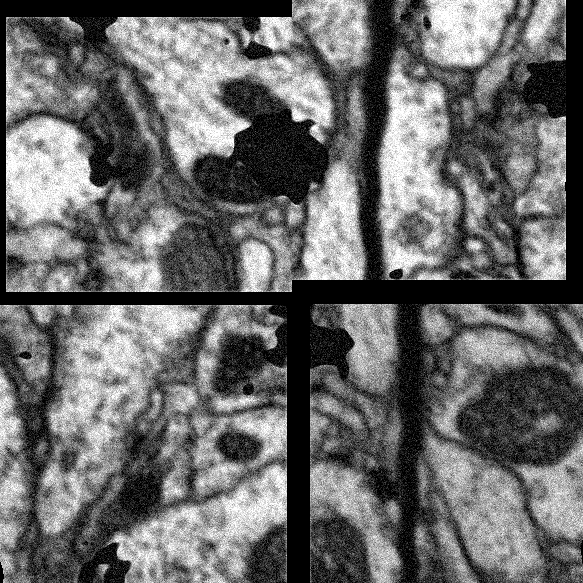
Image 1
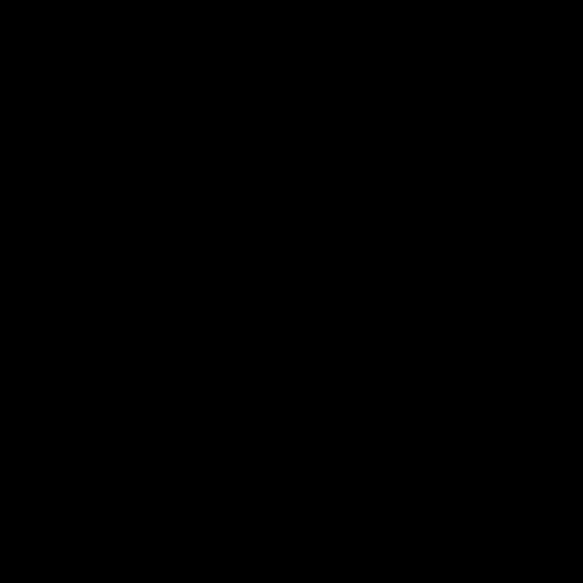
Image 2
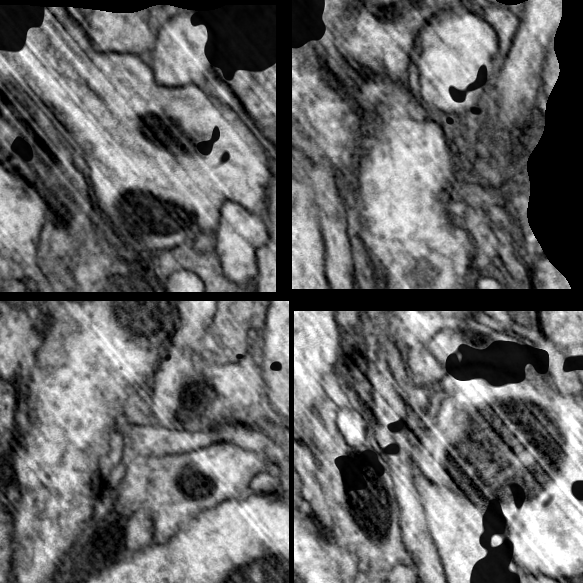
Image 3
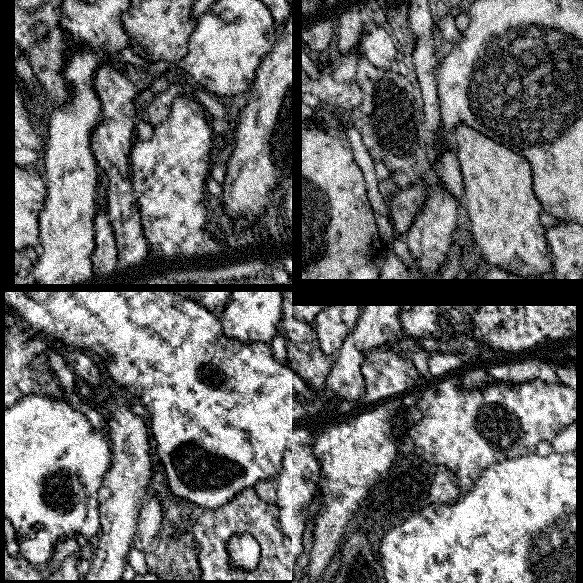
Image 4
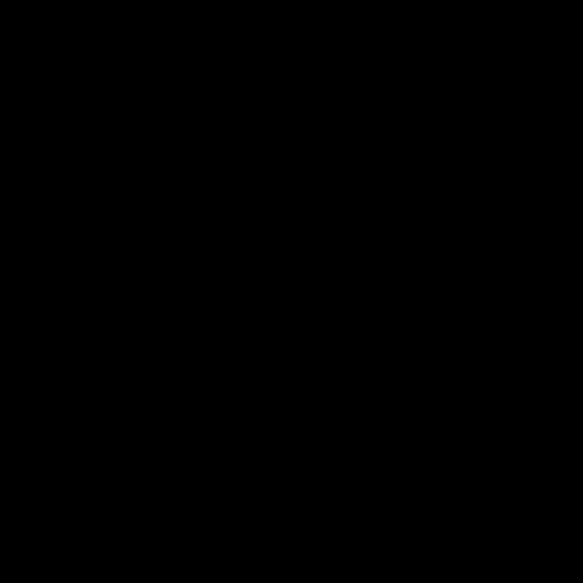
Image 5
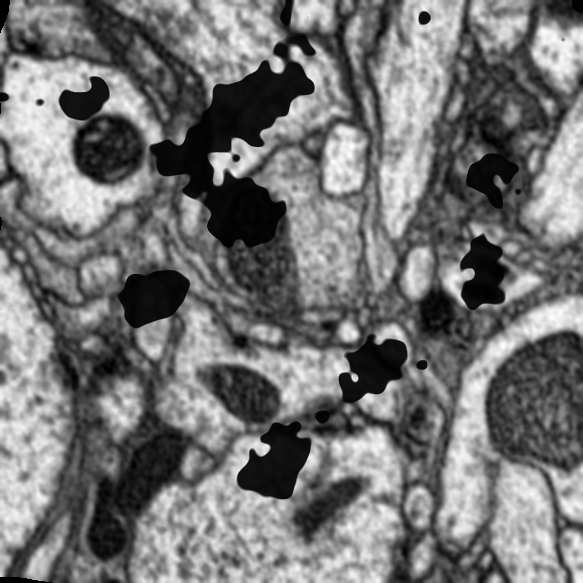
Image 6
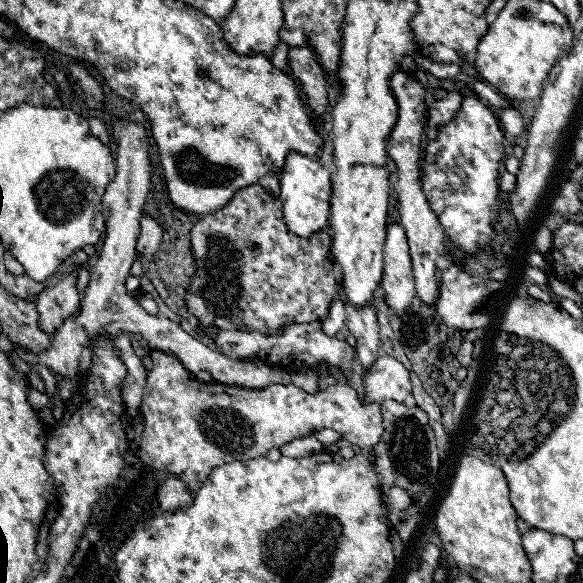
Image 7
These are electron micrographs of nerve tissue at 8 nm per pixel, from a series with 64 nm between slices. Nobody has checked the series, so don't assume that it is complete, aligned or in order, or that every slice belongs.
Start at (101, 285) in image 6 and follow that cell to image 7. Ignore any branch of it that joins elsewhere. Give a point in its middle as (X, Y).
(56, 303)

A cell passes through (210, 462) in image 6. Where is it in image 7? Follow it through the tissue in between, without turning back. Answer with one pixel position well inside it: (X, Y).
(174, 495)

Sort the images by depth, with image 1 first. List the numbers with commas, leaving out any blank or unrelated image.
1, 3, 4, 7, 6

